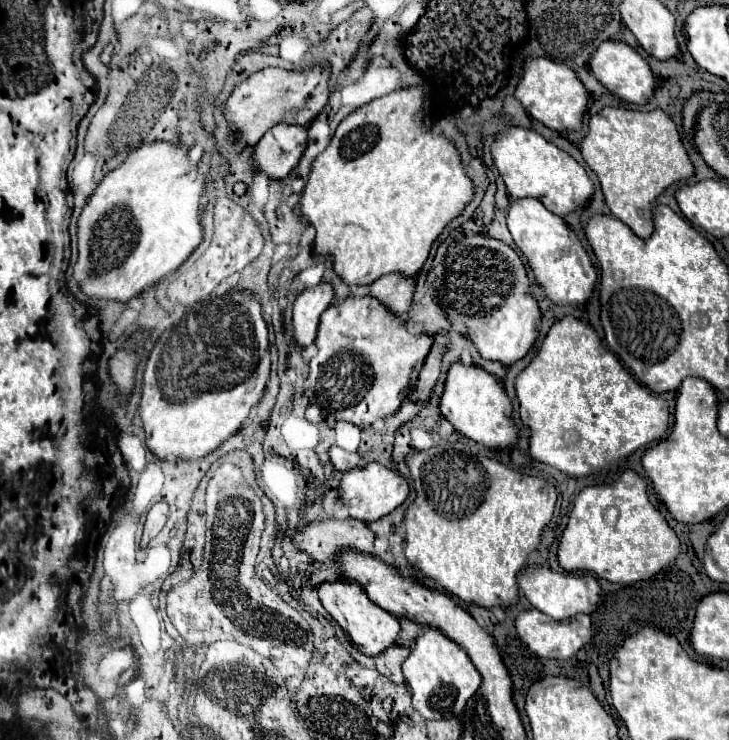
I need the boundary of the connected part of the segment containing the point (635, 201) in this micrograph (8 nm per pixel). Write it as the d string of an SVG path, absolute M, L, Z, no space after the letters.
M603 107L589 119L589 131L581 141L581 155L599 177L611 213L643 239L653 233L653 199L673 181L693 175L693 163L689 161L677 127L661 109L633 111L625 107Z

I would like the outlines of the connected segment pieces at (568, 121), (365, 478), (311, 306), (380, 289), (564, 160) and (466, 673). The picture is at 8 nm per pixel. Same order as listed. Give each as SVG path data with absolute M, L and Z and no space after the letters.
M529 57L523 63L523 77L517 85L515 97L521 101L521 105L527 109L527 113L541 121L545 127L555 131L567 131L567 129L581 129L583 115L587 111L589 93L577 79L575 71L571 71L563 63L555 63L545 57Z
M379 463L355 467L347 473L343 473L343 479L339 483L339 499L341 499L343 507L347 507L347 511L353 519L359 519L363 523L377 521L377 519L385 517L387 513L391 513L395 507L399 507L405 501L407 493L409 493L407 481L397 471L391 471Z
M319 283L313 289L303 291L293 305L293 343L299 349L307 349L317 333L321 313L333 303L331 285Z
M383 275L373 285L369 285L367 295L379 299L389 311L403 313L411 307L415 283L403 275Z
M507 127L505 131L497 133L495 141L491 143L491 155L511 197L535 197L555 215L567 215L593 195L593 181L585 169L571 155L545 141L543 135L533 129Z
M425 627L425 631L415 639L413 651L403 663L403 675L409 685L415 711L433 721L457 717L481 685L481 675L467 653L435 627Z

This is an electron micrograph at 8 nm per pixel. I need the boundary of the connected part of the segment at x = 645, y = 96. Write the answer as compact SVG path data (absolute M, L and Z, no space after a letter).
M607 39L607 43L601 43L601 47L597 47L589 59L589 69L613 95L635 105L645 105L651 99L653 89L657 85L647 61L623 41Z

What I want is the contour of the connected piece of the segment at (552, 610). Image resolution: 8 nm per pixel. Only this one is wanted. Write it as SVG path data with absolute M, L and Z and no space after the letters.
M525 567L517 575L517 583L519 583L519 589L523 591L523 595L527 597L527 601L535 609L543 611L545 615L549 615L555 621L569 619L577 613L593 613L593 609L597 607L597 601L599 601L599 593L601 593L601 587L593 575L557 573L557 571L551 571L547 567L533 567L533 569Z

